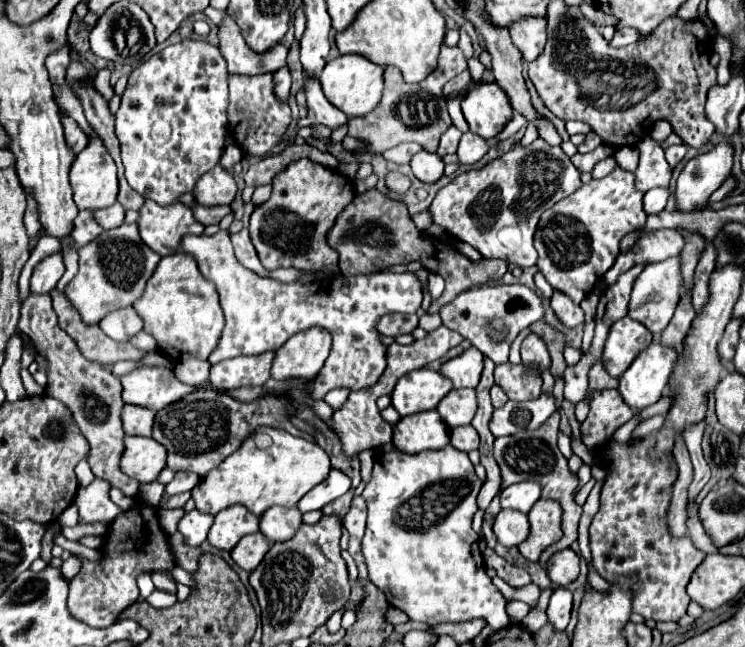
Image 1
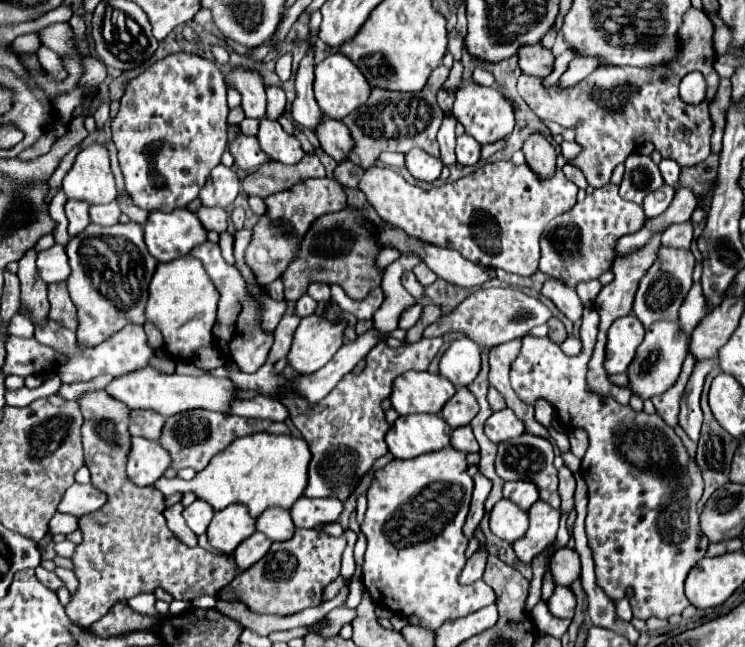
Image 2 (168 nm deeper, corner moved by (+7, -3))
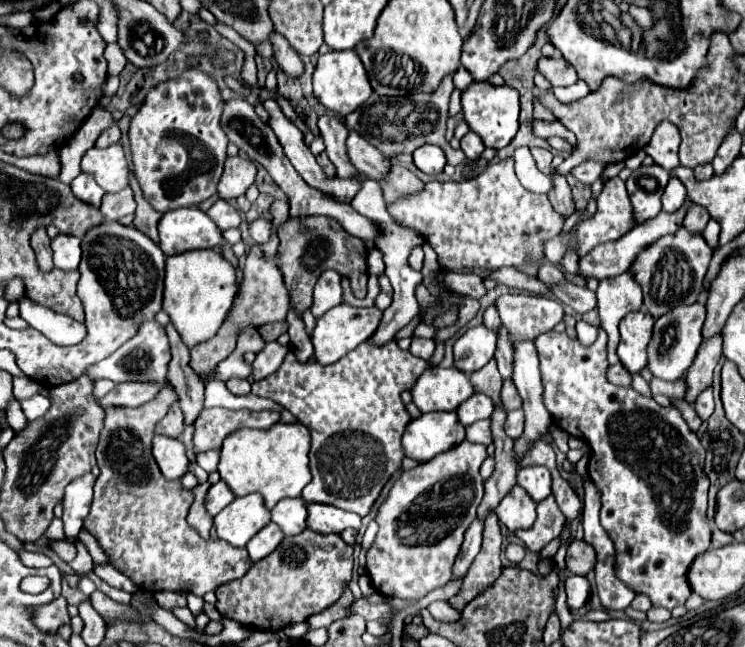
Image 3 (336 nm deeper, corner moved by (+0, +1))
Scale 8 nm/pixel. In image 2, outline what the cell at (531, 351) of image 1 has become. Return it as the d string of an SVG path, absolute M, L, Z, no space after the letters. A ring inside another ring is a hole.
M595 309L583 311L581 325L581 341L583 351L577 357L567 357L557 343L549 337L533 337L527 335L523 339L523 347L519 357L511 367L511 385L515 393L529 405L545 399L557 411L557 419L565 429L583 429L589 435L589 449L581 461L581 473L587 481L589 495L589 513L587 513L587 537L589 547L595 559L597 585L605 589L605 593L619 601L627 597L627 589L631 589L631 609L639 619L659 617L669 619L675 613L681 613L689 599L685 597L683 583L689 569L705 557L709 539L699 527L697 501L703 495L703 477L697 463L689 457L685 445L657 413L647 415L645 411L633 411L629 405L621 405L611 397L601 397L587 387L587 363L591 359L595 339L599 329L599 315Z

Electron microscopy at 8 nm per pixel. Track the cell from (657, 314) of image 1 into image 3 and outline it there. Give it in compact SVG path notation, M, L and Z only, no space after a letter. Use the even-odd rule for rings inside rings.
M680 229L674 235L666 235L664 239L652 243L652 247L648 247L648 251L636 259L632 269L644 291L644 305L654 319L672 311L672 307L692 305L698 301L710 257L712 249L706 245L702 235L692 235L690 231Z

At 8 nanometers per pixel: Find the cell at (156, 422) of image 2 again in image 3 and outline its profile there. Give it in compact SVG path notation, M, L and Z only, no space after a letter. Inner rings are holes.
M174 403L174 405L170 405L168 415L162 421L158 421L156 433L166 435L166 437L178 437L182 433L182 427L184 427L184 415L182 415L178 403Z

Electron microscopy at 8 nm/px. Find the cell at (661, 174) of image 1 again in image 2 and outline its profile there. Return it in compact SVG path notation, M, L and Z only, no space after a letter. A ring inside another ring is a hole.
M629 155L619 193L623 199L641 205L643 199L663 183L659 167L647 155Z

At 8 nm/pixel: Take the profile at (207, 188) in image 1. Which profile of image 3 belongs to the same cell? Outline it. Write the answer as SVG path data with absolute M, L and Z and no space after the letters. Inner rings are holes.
M228 157L218 183L218 197L224 201L238 199L254 183L256 167L248 157Z

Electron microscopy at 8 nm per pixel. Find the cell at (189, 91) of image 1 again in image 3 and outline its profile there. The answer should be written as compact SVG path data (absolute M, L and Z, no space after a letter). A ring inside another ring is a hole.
M186 69L182 75L162 81L154 85L138 109L138 113L130 119L128 139L134 163L134 175L142 187L146 201L160 213L180 209L180 207L194 207L204 199L216 193L216 183L220 179L220 171L224 169L228 137L220 127L220 117L224 111L224 99L216 81L200 71L200 69Z

